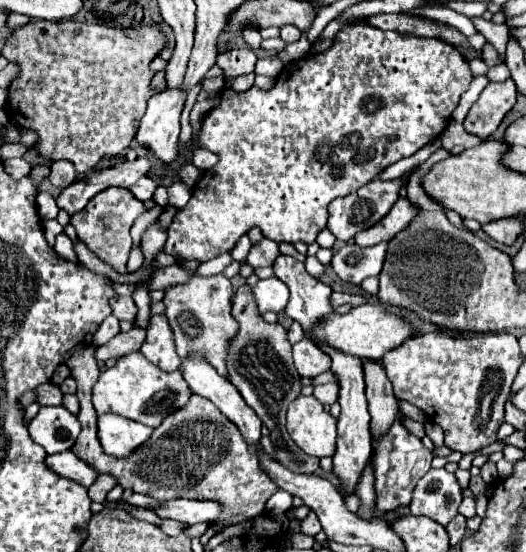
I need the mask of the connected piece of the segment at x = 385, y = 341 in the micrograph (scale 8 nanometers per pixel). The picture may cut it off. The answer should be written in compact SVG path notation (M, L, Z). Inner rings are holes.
M366 303L366 305L360 305L360 307L352 307L346 315L332 313L328 319L322 319L318 323L316 335L318 335L318 341L334 345L334 349L356 355L360 359L378 361L378 359L382 359L384 353L400 347L406 339L416 337L418 331L412 325L408 325L402 317L398 317L394 313L388 313L384 307Z

